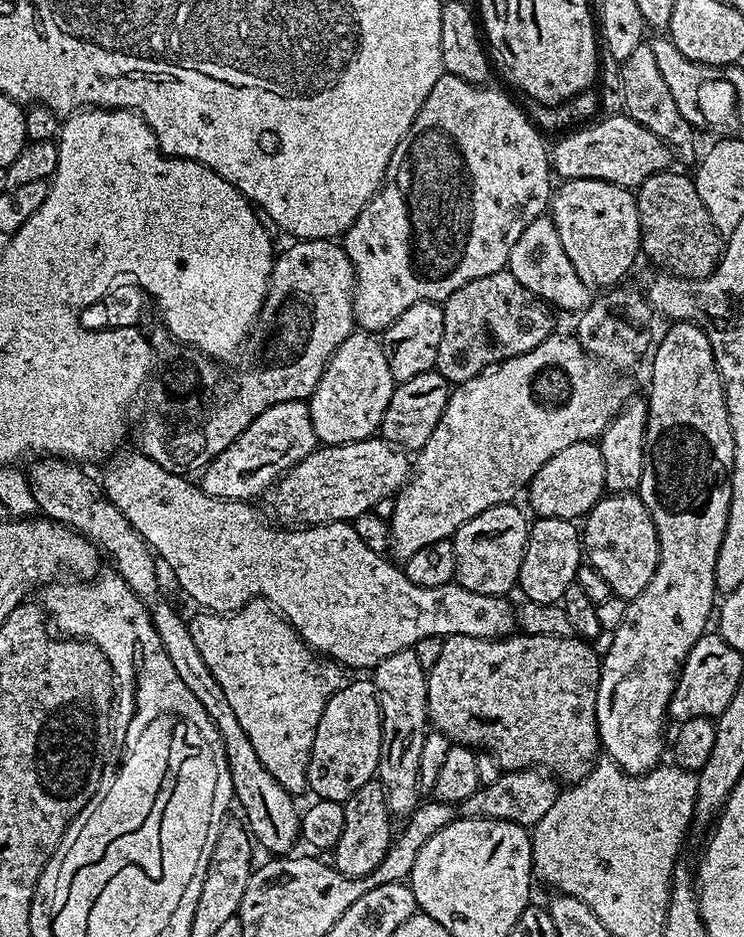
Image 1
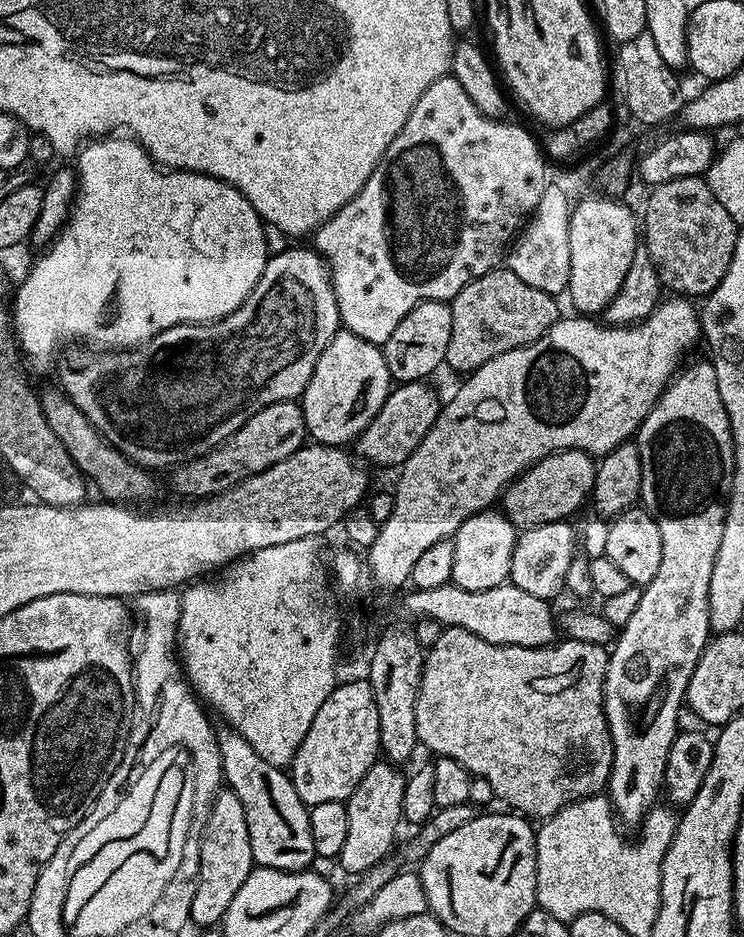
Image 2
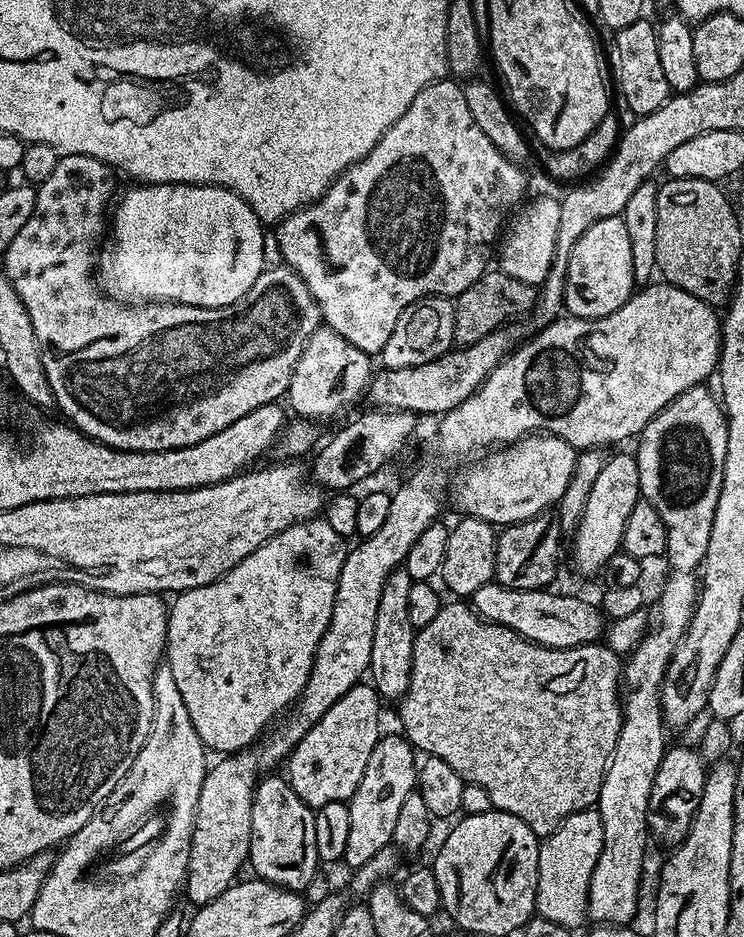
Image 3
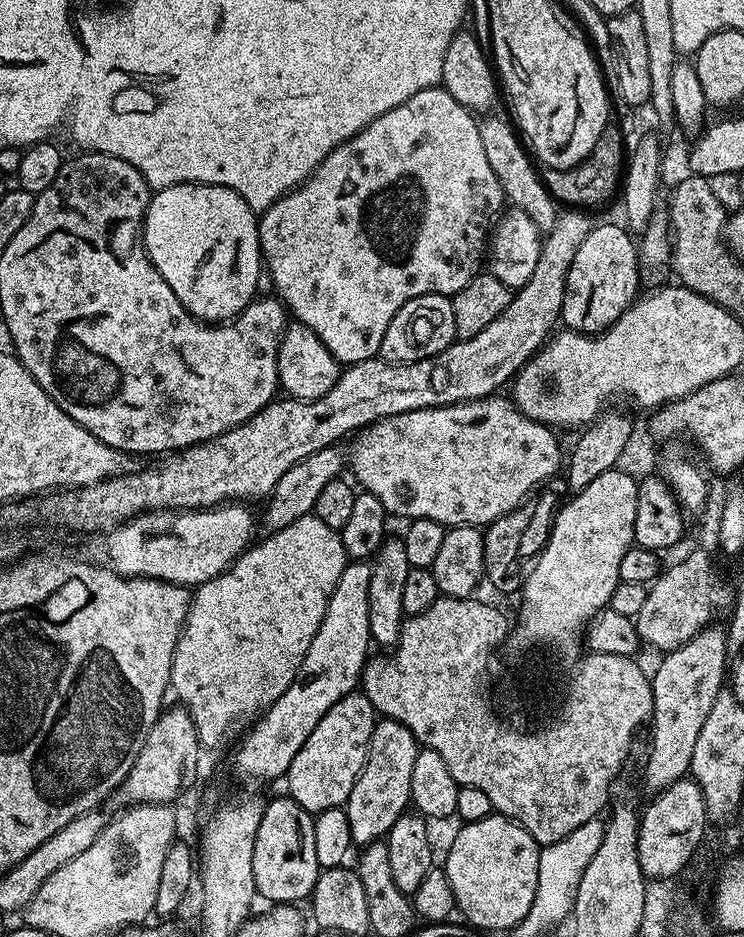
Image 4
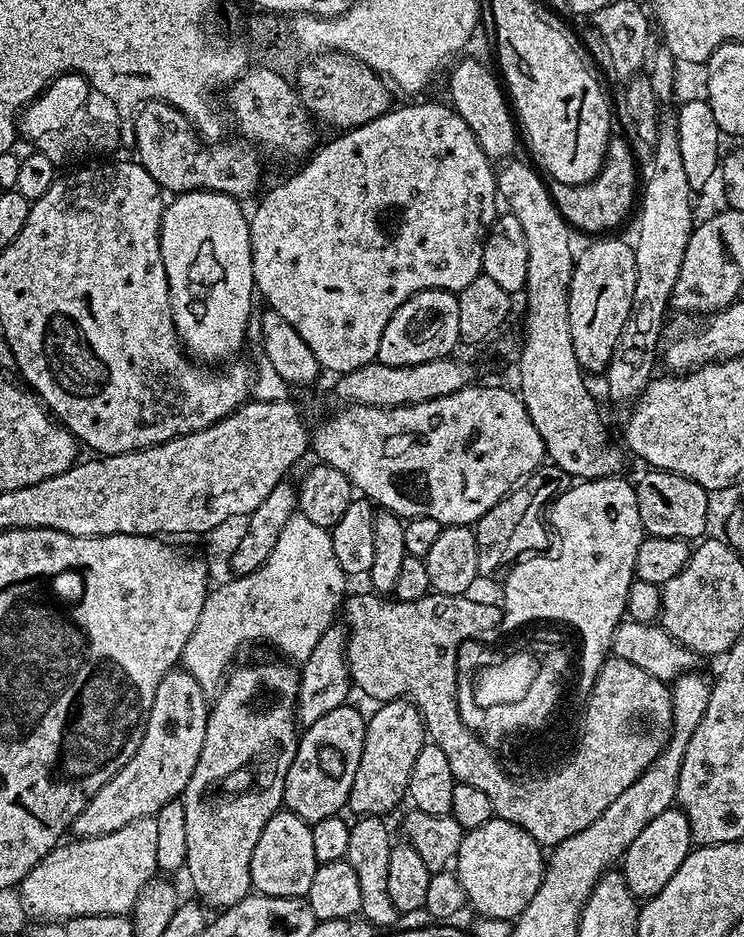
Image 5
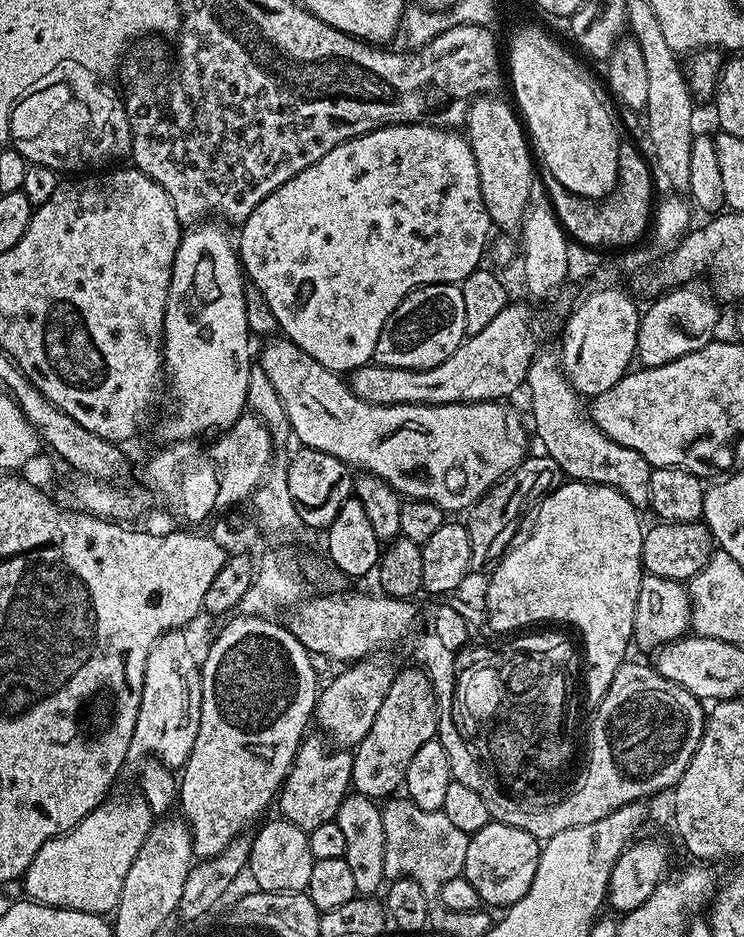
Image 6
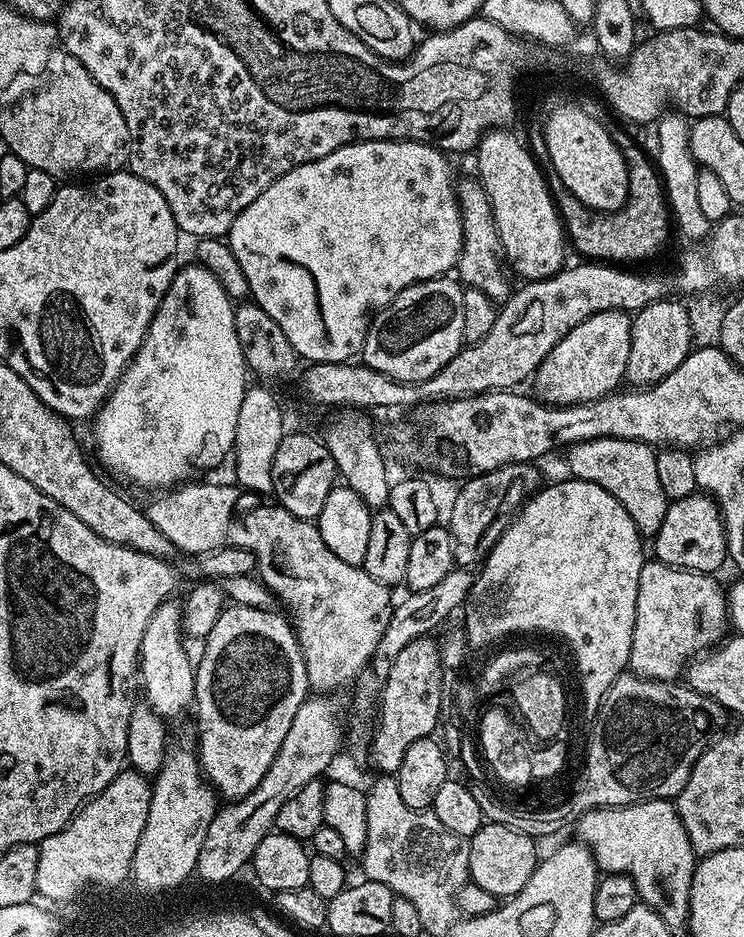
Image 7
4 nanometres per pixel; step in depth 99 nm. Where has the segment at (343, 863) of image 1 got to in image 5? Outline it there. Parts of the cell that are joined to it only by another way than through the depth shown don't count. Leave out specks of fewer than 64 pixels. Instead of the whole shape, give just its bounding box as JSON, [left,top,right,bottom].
[347,698,426,817]

